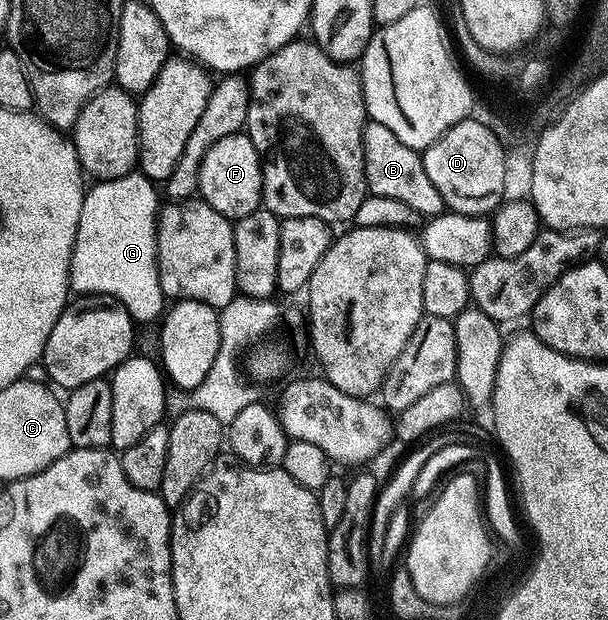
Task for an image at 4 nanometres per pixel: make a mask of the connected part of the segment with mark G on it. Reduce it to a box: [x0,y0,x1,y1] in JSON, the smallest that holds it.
[70,173,164,324]

